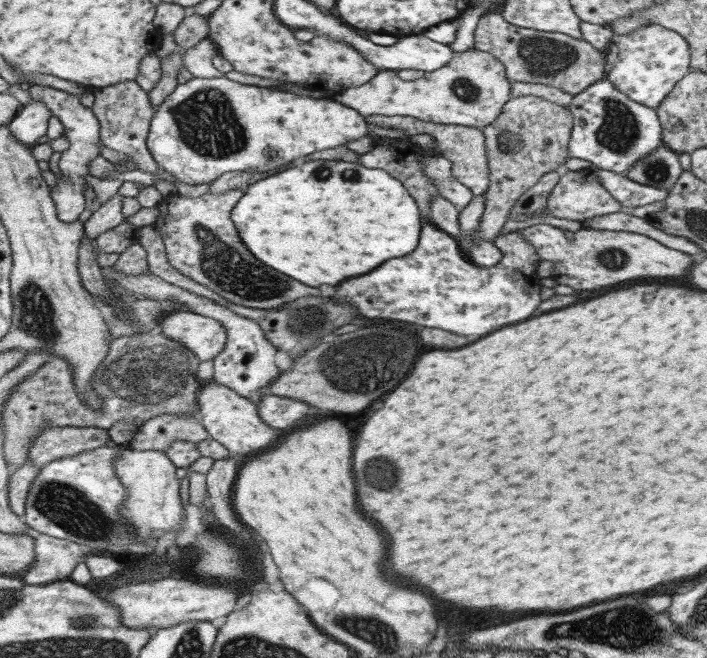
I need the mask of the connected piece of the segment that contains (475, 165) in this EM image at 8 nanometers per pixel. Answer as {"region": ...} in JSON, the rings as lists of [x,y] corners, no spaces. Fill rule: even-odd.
{"region":[[[363,116],[363,120],[389,129],[401,129],[407,136],[414,134],[428,134],[435,141],[436,154],[447,159],[451,165],[451,175],[463,186],[471,190],[474,195],[483,195],[489,186],[489,171],[487,171],[487,157],[485,157],[484,136],[481,129],[470,126],[445,125],[425,122],[413,117],[401,118],[393,116]]]}

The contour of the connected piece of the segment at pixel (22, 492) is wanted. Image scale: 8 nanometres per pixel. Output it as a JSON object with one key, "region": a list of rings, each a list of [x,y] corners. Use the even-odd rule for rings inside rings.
{"region":[[[25,462],[17,471],[11,472],[7,480],[9,509],[20,518],[24,511],[29,484],[37,477],[39,470],[40,468],[36,468],[32,462]]]}

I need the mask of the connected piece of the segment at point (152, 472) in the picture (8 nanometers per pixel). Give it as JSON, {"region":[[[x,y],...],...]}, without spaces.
{"region":[[[109,442],[106,446],[118,450],[118,458],[114,463],[115,473],[128,495],[118,510],[125,519],[129,519],[129,523],[133,523],[133,527],[137,527],[137,535],[141,539],[139,546],[142,544],[155,546],[157,539],[164,532],[175,527],[178,530],[183,528],[185,514],[179,502],[179,481],[175,477],[176,467],[166,456],[161,451],[133,451],[128,444],[115,445]]]}

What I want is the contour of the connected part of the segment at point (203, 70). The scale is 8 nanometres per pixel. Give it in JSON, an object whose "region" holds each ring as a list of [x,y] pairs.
{"region":[[[205,37],[197,41],[192,47],[181,52],[182,66],[185,67],[193,77],[210,79],[223,77],[223,73],[211,65],[211,58],[217,55],[217,47],[213,39]]]}

